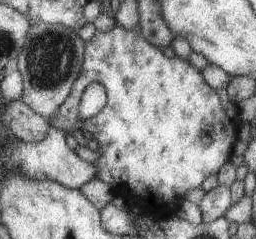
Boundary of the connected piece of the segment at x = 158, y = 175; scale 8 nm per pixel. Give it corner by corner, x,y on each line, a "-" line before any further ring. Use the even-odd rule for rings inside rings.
115,23
114,27
109,32
95,31
93,39
91,41
85,41
85,59
83,61
81,75
73,82
71,87
71,92
69,97
63,101
61,107
48,118
49,125
65,131
66,135
74,135
76,130
81,130
87,134
89,138
95,138
99,145
98,149
101,150
101,155
97,157
97,160
94,162
97,165
97,168
100,169
100,173
97,174
96,179
107,183
115,193
115,195
121,194
130,206
135,207
140,212
148,212
155,214
157,219
167,216
168,214
174,214
179,208
179,203
183,199
183,195
195,187
199,187
203,183
203,179
207,175
215,175
217,171
227,163
229,155
231,155
231,147
233,147
233,137
235,137
235,131
237,131
237,123
239,123
239,115
229,115
227,113
227,107
223,103
223,97
221,97
221,90
211,89
201,73
191,67
185,58
175,57
175,59
167,59
163,55
163,51
159,47
155,47
153,43
149,43
148,40
145,40
144,33
141,31
140,27
135,27
135,29
125,29
123,25
-
93,82
100,83
106,89
106,102
105,107
94,115
93,117
87,117
87,119
79,119
79,103
81,96
85,88

